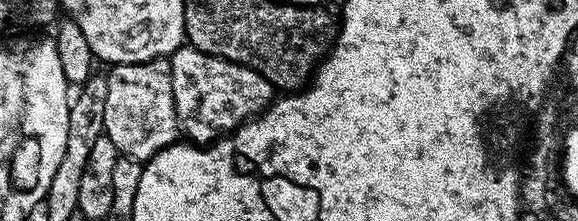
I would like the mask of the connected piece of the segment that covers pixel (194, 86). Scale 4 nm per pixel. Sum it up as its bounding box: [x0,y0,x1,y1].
[170,46,274,146]

